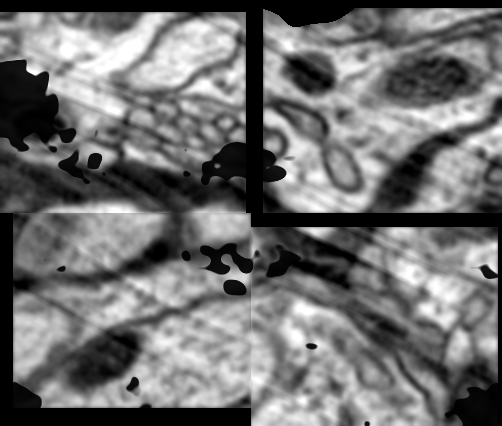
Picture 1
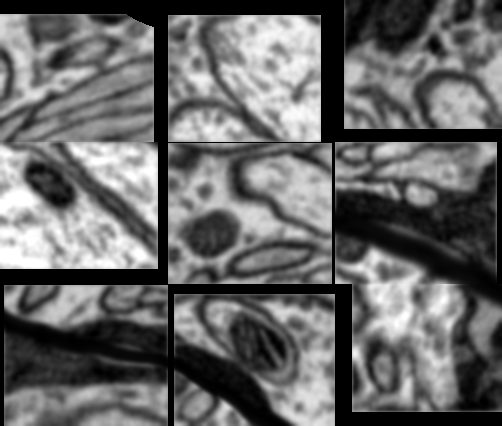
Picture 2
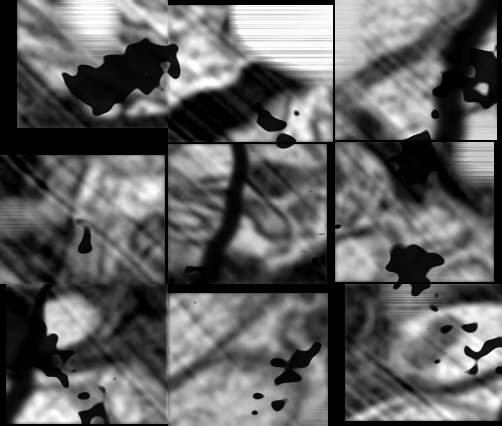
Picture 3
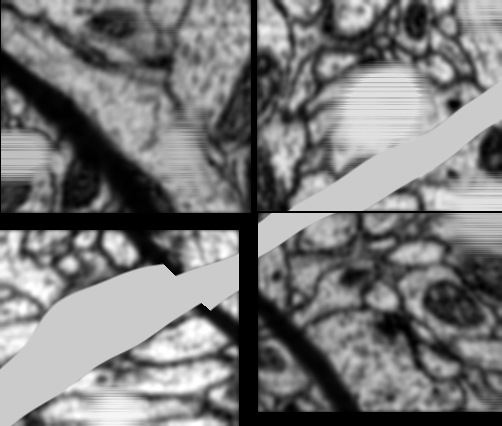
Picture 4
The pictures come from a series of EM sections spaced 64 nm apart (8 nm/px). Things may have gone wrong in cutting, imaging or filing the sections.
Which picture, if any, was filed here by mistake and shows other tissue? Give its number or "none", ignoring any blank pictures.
4

